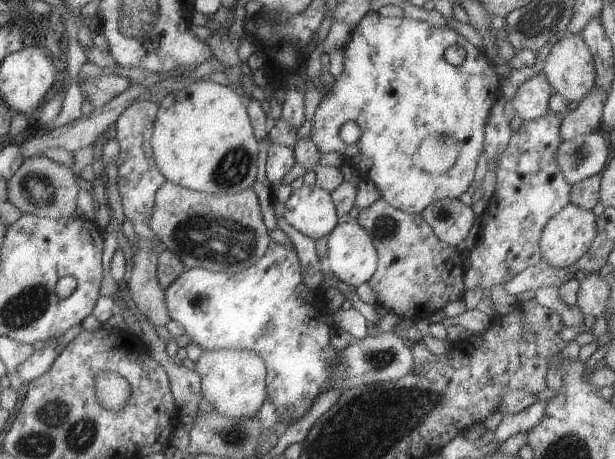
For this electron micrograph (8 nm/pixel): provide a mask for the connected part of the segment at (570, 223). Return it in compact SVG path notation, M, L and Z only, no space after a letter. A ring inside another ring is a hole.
M566 204L560 212L554 214L551 220L548 220L542 228L540 240L538 240L541 259L549 266L556 269L563 269L572 262L576 262L588 248L596 235L595 216L591 211L579 208L574 204Z

